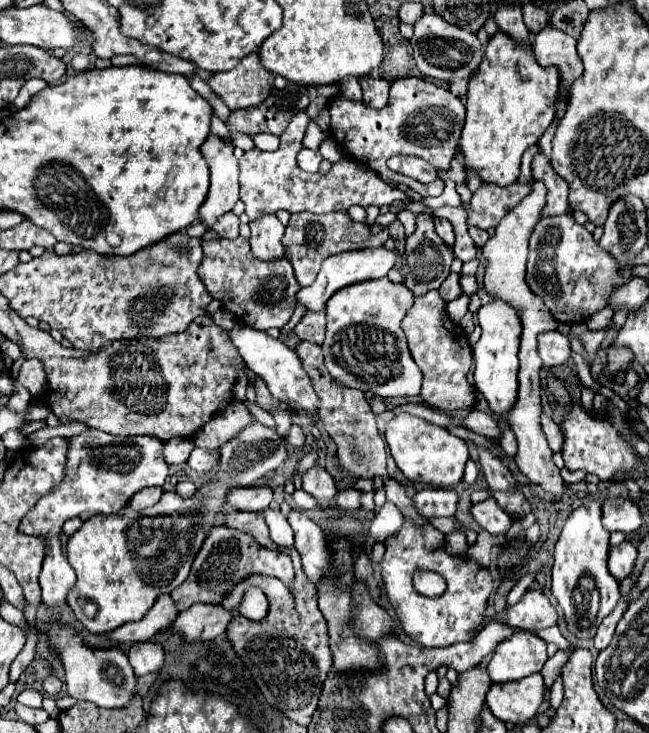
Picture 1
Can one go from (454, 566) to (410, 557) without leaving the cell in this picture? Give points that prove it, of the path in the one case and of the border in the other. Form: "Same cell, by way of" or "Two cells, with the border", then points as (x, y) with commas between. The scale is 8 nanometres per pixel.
Same cell, by way of (445, 559)

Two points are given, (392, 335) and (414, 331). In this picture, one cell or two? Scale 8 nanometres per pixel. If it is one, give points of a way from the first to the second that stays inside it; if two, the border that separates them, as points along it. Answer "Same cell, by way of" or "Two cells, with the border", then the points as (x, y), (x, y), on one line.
Two cells, with the border (416, 297), (415, 304), (407, 311), (401, 327), (404, 331), (409, 351), (415, 363), (417, 363), (422, 371), (420, 395)

